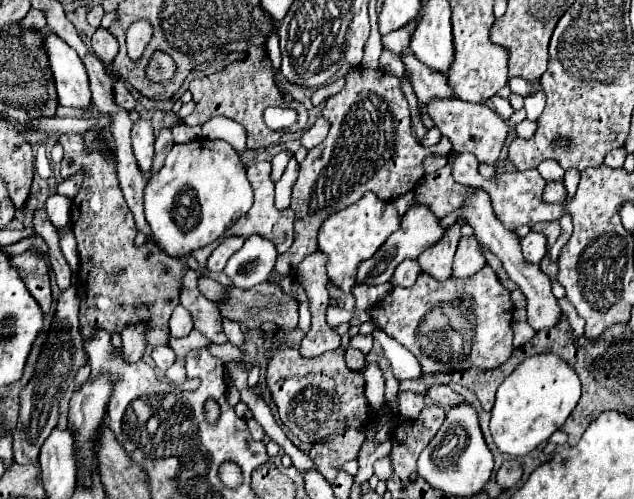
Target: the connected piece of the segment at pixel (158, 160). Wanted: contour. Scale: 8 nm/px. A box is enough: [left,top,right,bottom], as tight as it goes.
[152,127,174,171]

